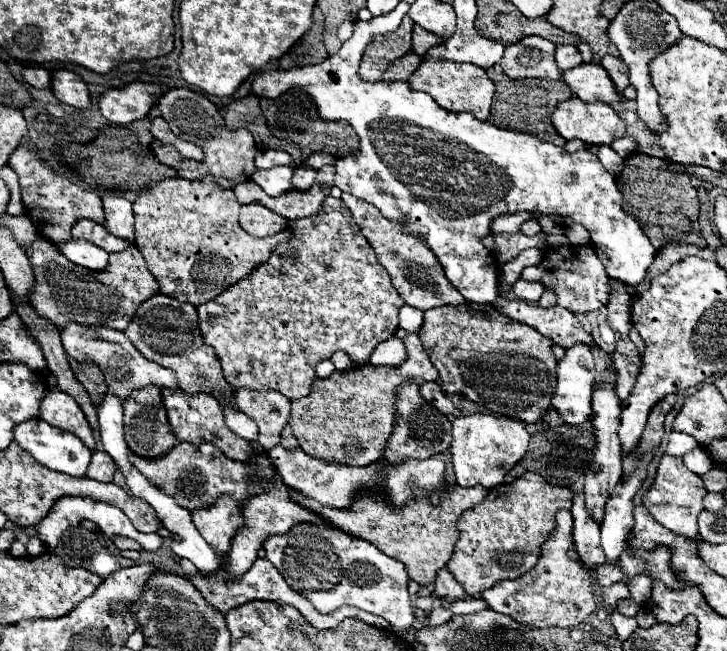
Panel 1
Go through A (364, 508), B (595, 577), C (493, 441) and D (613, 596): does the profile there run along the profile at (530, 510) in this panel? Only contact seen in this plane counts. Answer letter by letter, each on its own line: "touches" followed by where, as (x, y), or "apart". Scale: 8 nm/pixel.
A: touches (458, 528)
B: touches (538, 558)
C: touches (496, 486)
D: apart

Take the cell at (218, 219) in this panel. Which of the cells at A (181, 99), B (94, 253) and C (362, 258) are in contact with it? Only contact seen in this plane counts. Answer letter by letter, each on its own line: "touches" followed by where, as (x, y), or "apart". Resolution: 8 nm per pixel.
A: touches (205, 176)
B: apart
C: touches (252, 272)

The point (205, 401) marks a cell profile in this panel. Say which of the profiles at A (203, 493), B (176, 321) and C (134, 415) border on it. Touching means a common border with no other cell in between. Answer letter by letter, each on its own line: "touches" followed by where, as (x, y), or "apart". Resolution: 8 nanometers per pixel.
A: touches (217, 448)
B: touches (196, 393)
C: touches (167, 418)

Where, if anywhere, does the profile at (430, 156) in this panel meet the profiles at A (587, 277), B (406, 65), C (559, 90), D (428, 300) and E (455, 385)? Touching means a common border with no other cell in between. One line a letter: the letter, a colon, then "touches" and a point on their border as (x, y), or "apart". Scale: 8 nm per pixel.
A: touches (600, 261)
B: touches (395, 80)
C: touches (525, 132)
D: touches (415, 236)
E: touches (478, 302)

